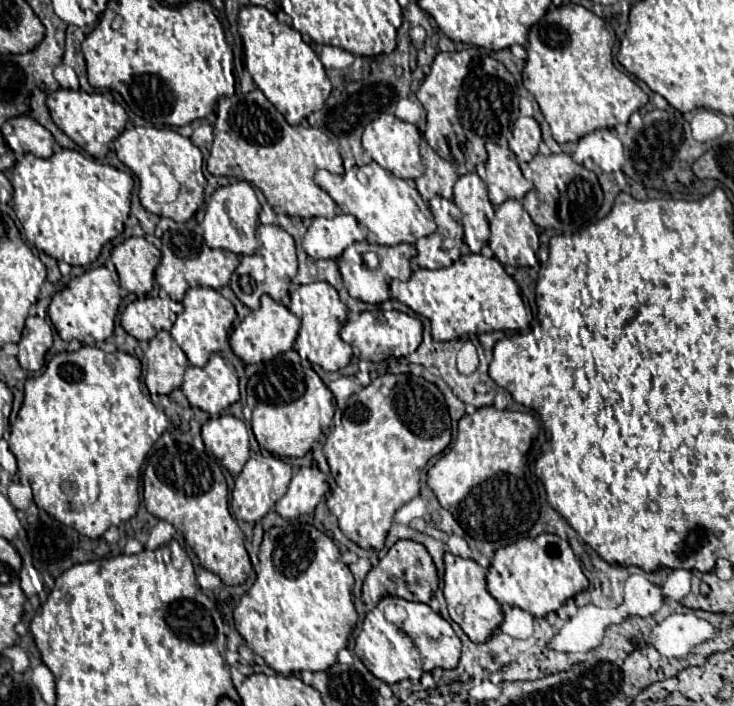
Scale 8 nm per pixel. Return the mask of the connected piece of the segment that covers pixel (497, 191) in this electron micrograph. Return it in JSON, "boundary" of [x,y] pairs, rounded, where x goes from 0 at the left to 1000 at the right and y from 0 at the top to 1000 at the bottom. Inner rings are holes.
{"boundary":[[[663,200],[661,208],[666,217],[666,225],[661,231],[666,285],[672,290],[683,290],[691,282],[713,282],[726,268],[726,259],[713,251],[699,217],[669,200]]]}

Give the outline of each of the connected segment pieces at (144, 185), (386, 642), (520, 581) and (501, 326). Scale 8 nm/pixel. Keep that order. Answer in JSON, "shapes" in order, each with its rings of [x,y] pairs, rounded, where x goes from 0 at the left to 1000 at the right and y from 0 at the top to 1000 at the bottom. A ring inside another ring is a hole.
{"shapes":[[[[180,178],[170,183],[159,197],[157,197],[157,214],[165,231],[170,231],[187,251],[189,251],[189,282],[192,290],[217,307],[230,307],[236,313],[257,313],[266,299],[278,288],[279,249],[277,248],[277,220],[257,194],[249,194],[238,184],[226,181],[213,181],[210,178]],[[208,231],[225,231],[236,237],[236,248],[244,256],[247,268],[238,285],[225,288],[217,282],[217,256],[206,245]]],[[[525,846],[499,871],[493,892],[484,905],[484,925],[514,962],[535,970],[550,962],[574,962],[576,953],[584,953],[595,945],[620,948],[628,928],[628,908],[617,888],[584,857]]],[[[737,755],[729,763],[713,761],[691,775],[674,780],[669,803],[663,809],[663,834],[683,854],[707,860],[726,874],[743,874],[759,865],[772,848],[802,831],[800,817],[792,809],[792,797],[783,792],[772,766],[753,755]]],[[[631,361],[606,381],[568,381],[554,398],[538,395],[533,418],[560,435],[568,446],[587,455],[593,483],[614,483],[628,475],[653,475],[663,469],[718,469],[723,441],[713,429],[704,401],[688,387],[685,375],[658,361]]]]}

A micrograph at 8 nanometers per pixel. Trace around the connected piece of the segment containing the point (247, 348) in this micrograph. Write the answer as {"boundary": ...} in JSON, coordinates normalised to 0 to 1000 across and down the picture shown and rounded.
{"boundary":[[[366,418],[356,421],[356,435],[350,441],[342,441],[326,463],[320,463],[320,469],[315,472],[315,494],[317,500],[334,511],[334,514],[356,514],[364,508],[372,508],[380,500],[388,500],[399,492],[399,483],[405,480],[407,472],[407,460],[410,455],[405,455],[405,449],[383,429],[372,426]]]}

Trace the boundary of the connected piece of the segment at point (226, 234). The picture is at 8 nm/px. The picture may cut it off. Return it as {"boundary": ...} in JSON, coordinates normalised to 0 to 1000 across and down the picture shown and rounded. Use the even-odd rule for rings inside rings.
{"boundary":[[[323,256],[307,265],[298,265],[279,296],[279,310],[277,310],[277,336],[279,344],[287,353],[309,353],[317,356],[323,361],[345,361],[353,353],[347,327],[353,322],[353,302],[356,290],[350,285],[350,276],[345,271],[345,265],[337,256]]]}

